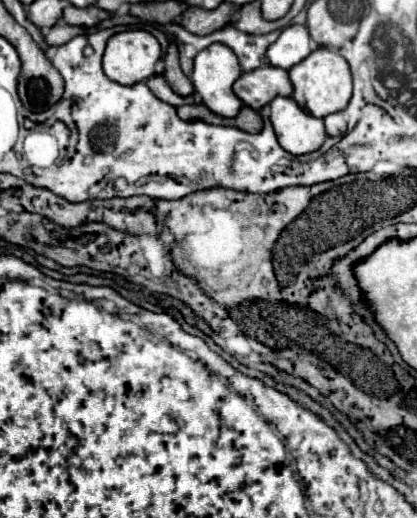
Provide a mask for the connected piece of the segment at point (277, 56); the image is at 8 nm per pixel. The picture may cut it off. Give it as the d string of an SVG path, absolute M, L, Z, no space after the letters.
M296 24L282 30L278 40L268 46L266 58L272 66L290 70L294 64L302 62L310 52L310 34L306 32L306 26Z

